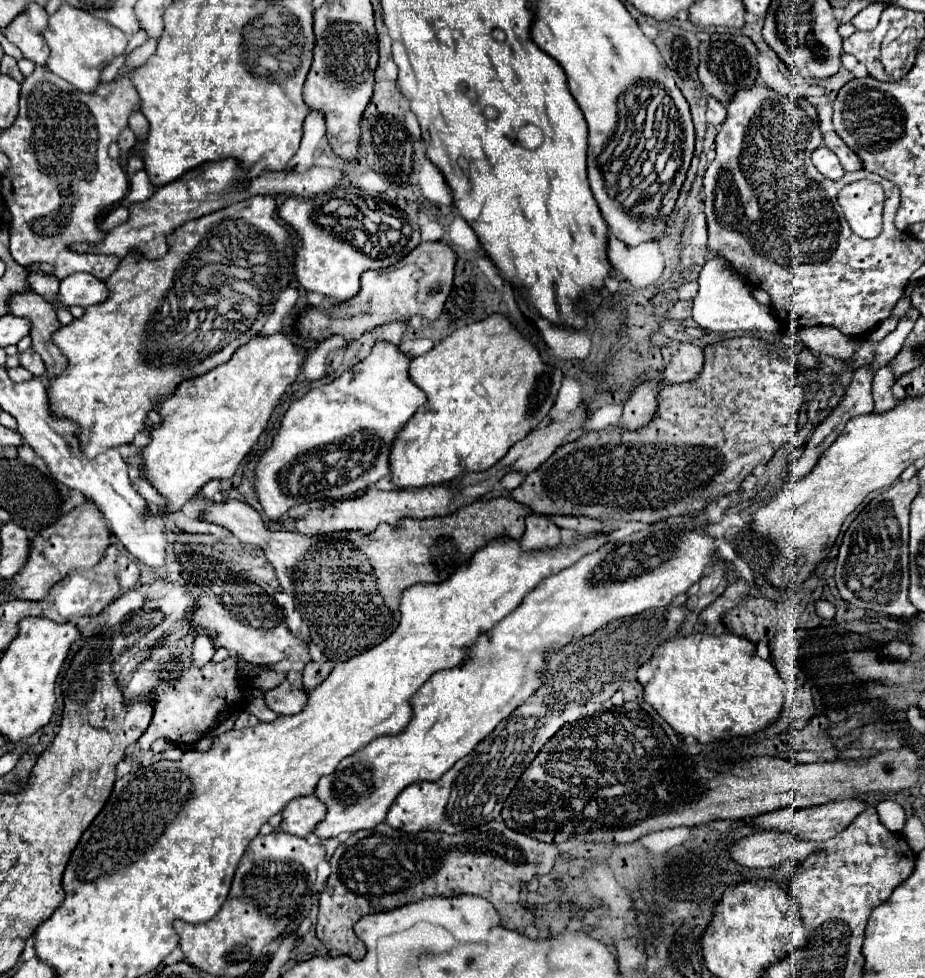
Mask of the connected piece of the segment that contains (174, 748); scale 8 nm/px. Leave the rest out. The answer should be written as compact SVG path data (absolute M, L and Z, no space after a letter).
M170 744L166 752L162 752L162 754L156 754L156 756L153 756L152 761L153 763L161 760L178 761L182 758L182 756L183 751L180 749L180 747L176 744Z

